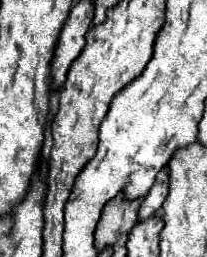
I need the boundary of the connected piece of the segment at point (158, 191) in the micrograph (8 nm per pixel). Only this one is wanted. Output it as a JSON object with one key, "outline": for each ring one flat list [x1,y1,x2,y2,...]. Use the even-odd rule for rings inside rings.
{"outline":[[163,168,159,174,157,174,157,180,153,184,153,188,149,190,149,194,145,196,145,200,141,202,139,206,139,222,151,218,163,204,163,200,167,198,167,192,169,190,169,180,167,180,167,168]]}

